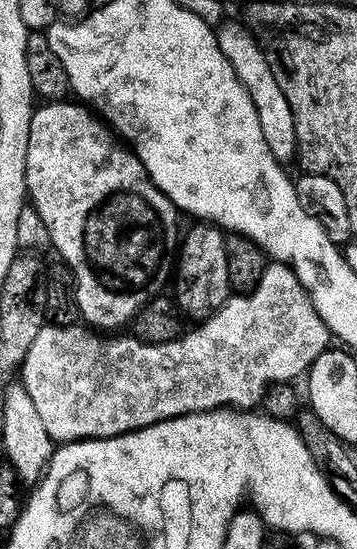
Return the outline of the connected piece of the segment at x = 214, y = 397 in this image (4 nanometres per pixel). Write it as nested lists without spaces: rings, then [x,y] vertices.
[[[277,262],[267,263],[264,274],[260,282],[251,292],[245,294],[231,295],[226,305],[216,314],[212,314],[207,320],[201,321],[190,333],[179,335],[178,339],[170,340],[166,344],[152,344],[149,340],[139,338],[137,335],[122,336],[118,334],[99,334],[81,323],[71,324],[69,327],[59,327],[53,322],[48,322],[36,334],[36,339],[32,342],[31,349],[25,355],[25,361],[20,369],[20,382],[28,390],[28,396],[36,402],[36,410],[40,410],[40,418],[43,419],[44,428],[47,430],[51,440],[56,444],[70,443],[72,441],[86,439],[106,439],[108,437],[119,436],[125,432],[133,432],[135,428],[152,426],[161,420],[172,420],[177,416],[187,416],[193,412],[210,412],[214,408],[224,408],[233,406],[238,410],[250,410],[254,404],[265,397],[268,389],[275,384],[294,382],[298,375],[305,373],[309,369],[310,363],[317,358],[321,352],[326,351],[331,343],[330,331],[326,329],[326,324],[316,312],[310,294],[304,290],[302,283],[296,278],[296,274],[287,264]]]

